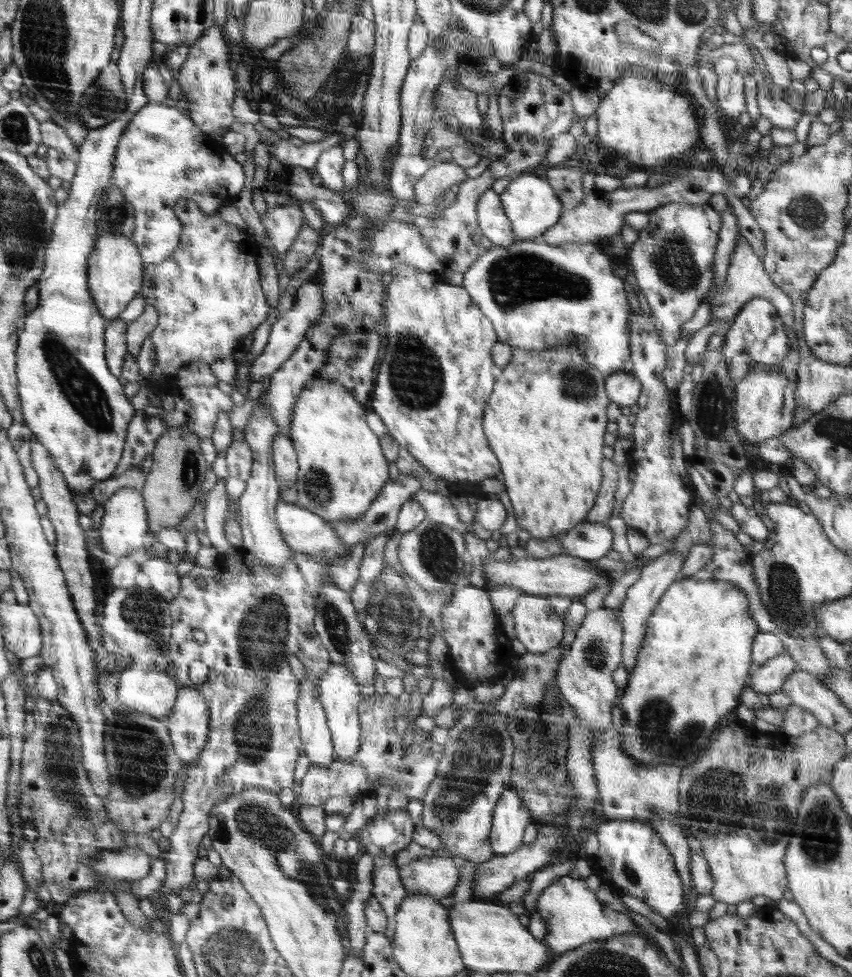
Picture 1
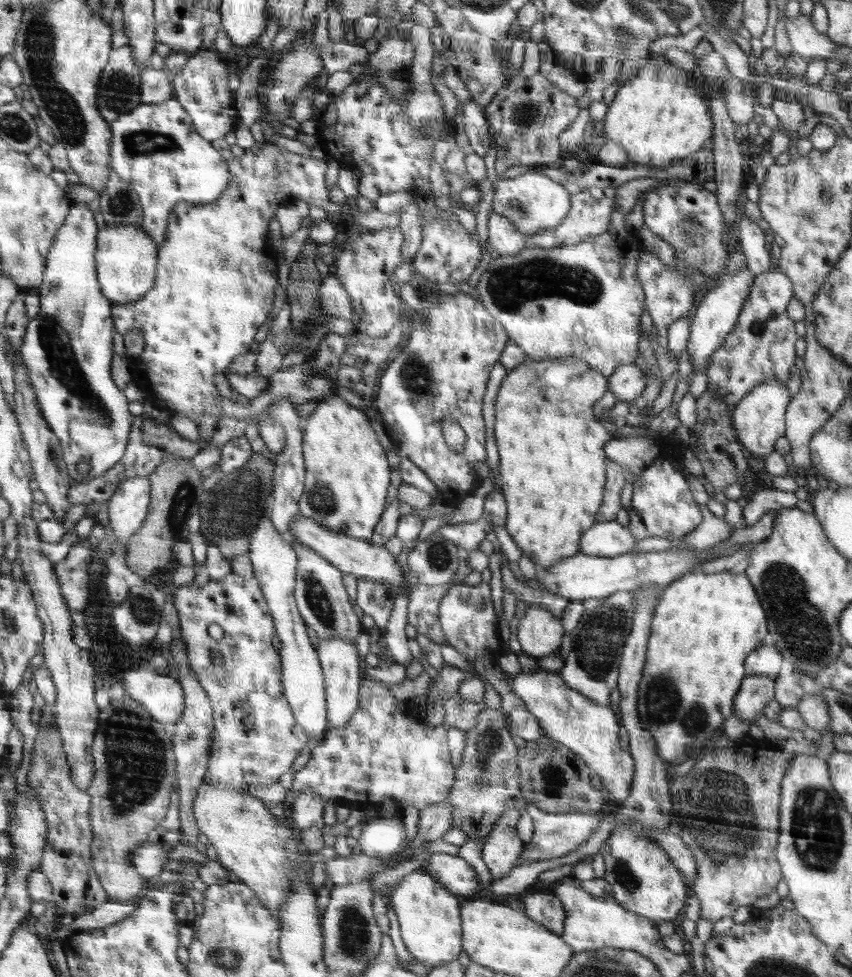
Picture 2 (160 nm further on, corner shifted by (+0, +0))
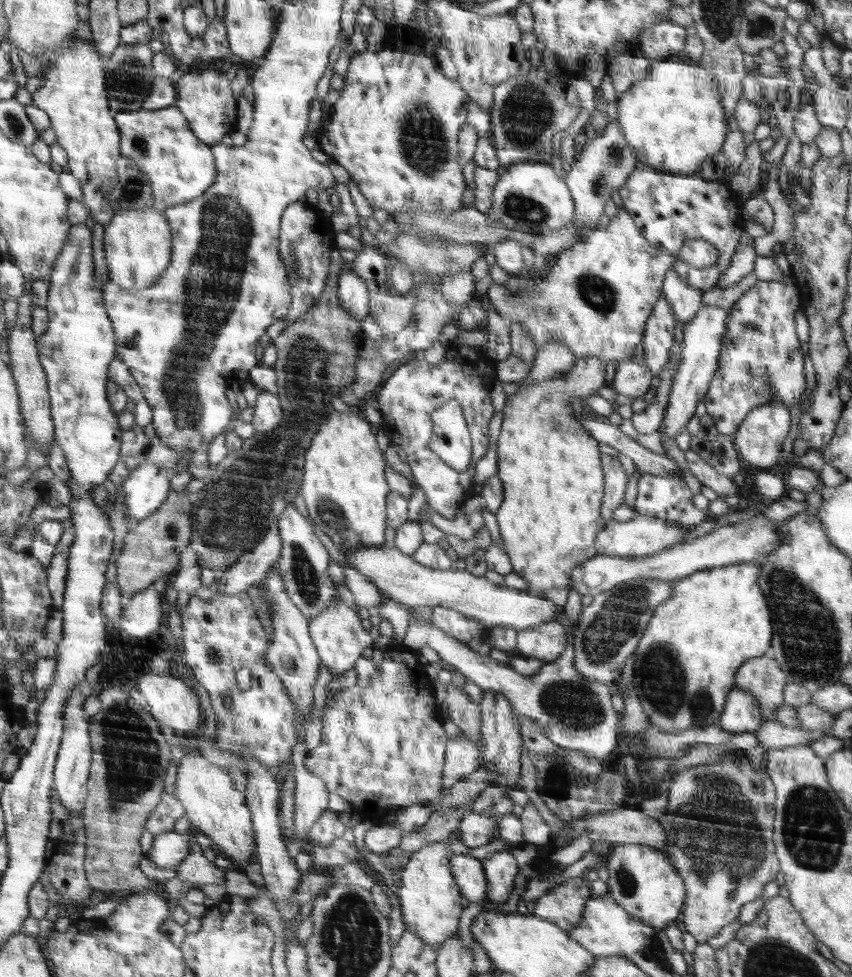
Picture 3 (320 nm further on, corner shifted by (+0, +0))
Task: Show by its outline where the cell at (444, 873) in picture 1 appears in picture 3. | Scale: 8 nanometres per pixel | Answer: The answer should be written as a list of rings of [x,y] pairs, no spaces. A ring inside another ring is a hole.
[[[456,854],[452,858],[452,871],[457,888],[468,903],[482,903],[486,896],[485,868],[478,859],[467,854]]]

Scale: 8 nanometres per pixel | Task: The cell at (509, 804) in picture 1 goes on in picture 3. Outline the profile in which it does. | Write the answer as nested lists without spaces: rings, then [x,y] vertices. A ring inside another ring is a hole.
[[[511,849],[494,852],[490,857],[483,859],[482,864],[485,864],[485,876],[489,879],[487,898],[490,903],[506,903],[513,890],[514,878],[520,875],[520,868]]]

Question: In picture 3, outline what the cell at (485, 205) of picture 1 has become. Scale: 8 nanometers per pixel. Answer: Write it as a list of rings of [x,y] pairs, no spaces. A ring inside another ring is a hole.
[[[503,238],[492,248],[496,264],[507,274],[520,274],[525,268],[533,268],[534,251],[521,241]]]

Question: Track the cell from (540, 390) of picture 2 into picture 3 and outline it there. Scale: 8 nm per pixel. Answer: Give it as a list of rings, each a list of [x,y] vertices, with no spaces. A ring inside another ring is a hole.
[[[587,356],[579,358],[575,365],[566,373],[558,378],[552,380],[545,380],[544,382],[535,382],[531,378],[524,378],[522,380],[523,386],[511,398],[507,398],[504,410],[502,411],[502,431],[498,436],[498,467],[497,476],[502,482],[504,489],[504,500],[502,501],[500,510],[496,511],[495,517],[499,524],[499,535],[501,542],[504,542],[502,547],[505,554],[509,557],[514,574],[522,576],[529,584],[526,590],[533,591],[538,594],[543,594],[544,590],[550,588],[571,588],[573,583],[572,572],[578,567],[586,563],[591,557],[597,556],[597,534],[605,527],[607,521],[601,515],[602,501],[602,462],[600,462],[600,446],[597,438],[590,436],[590,432],[586,431],[586,426],[582,426],[582,422],[574,420],[574,414],[570,410],[570,402],[574,398],[585,397],[589,394],[594,394],[602,384],[604,384],[604,361],[597,356]]]

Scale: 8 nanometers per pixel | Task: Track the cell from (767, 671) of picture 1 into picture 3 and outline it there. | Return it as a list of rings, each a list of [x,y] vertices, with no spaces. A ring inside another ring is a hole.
[[[733,688],[728,695],[725,710],[718,727],[727,732],[754,732],[764,722],[759,704],[752,693]]]

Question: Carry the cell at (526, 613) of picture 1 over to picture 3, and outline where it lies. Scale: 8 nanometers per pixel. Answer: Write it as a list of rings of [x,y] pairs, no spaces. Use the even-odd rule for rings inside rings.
[[[558,620],[517,631],[517,648],[524,657],[551,663],[564,654],[567,646],[566,630]]]

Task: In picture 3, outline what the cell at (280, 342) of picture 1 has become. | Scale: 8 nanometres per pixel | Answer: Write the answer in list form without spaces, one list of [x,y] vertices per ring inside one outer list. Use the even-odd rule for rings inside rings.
[[[354,271],[339,274],[338,298],[342,308],[356,320],[366,319],[370,315],[366,283]]]

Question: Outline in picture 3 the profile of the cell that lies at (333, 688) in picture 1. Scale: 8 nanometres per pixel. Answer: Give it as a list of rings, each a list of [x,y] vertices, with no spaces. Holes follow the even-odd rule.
[[[336,599],[335,601],[330,601],[320,614],[309,619],[309,633],[314,641],[314,646],[317,648],[322,664],[327,666],[327,669],[333,674],[334,678],[350,670],[354,666],[355,660],[362,657],[363,650],[372,647],[373,642],[375,642],[370,636],[369,630],[362,627],[357,611],[358,609],[353,610],[350,606],[342,603],[340,599]]]

